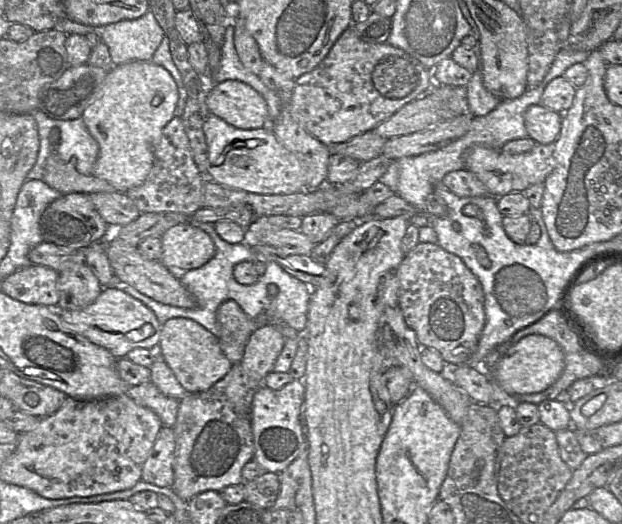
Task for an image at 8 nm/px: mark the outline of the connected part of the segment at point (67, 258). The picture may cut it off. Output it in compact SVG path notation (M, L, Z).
M42 242L28 254L31 264L52 268L58 273L78 263L85 263L83 250L71 250Z

